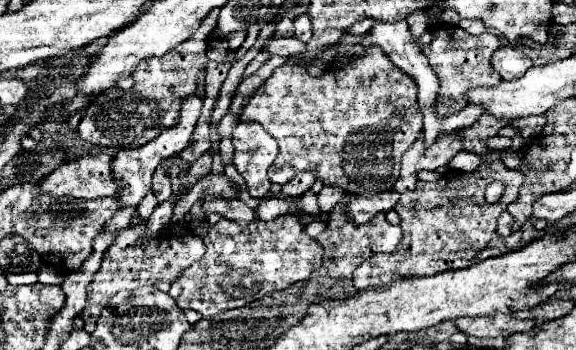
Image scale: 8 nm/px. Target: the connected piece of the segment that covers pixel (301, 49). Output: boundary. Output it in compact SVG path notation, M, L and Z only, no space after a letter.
M294 36L289 38L271 39L260 51L270 53L270 55L279 55L286 58L291 54L304 53L306 49L303 42Z

